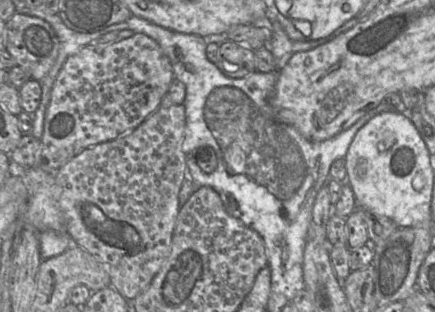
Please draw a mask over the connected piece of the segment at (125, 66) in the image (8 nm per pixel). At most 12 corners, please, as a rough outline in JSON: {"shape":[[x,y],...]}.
{"shape":[[143,33],[87,45],[51,91],[56,172],[156,111],[174,79]]}

